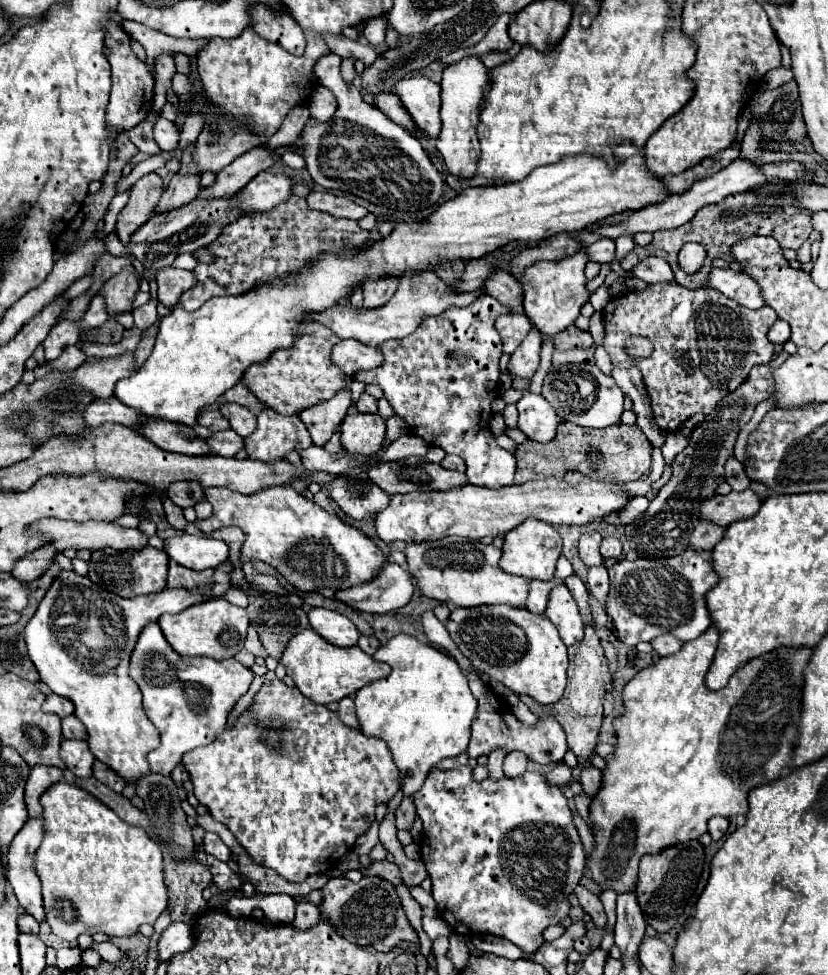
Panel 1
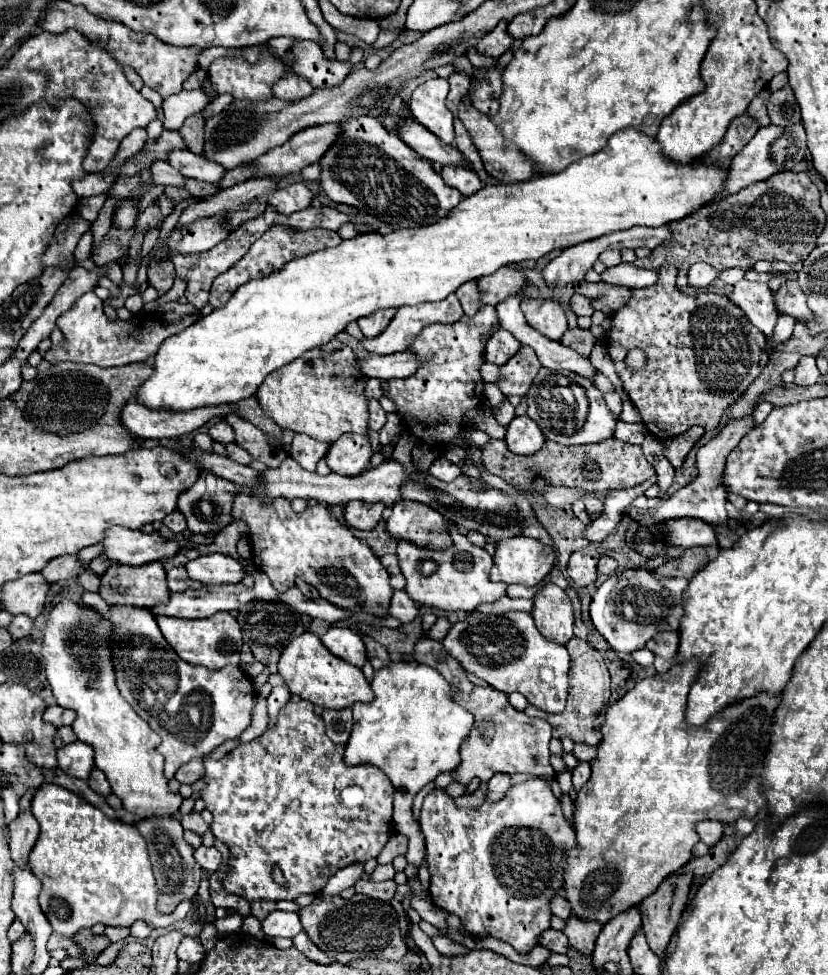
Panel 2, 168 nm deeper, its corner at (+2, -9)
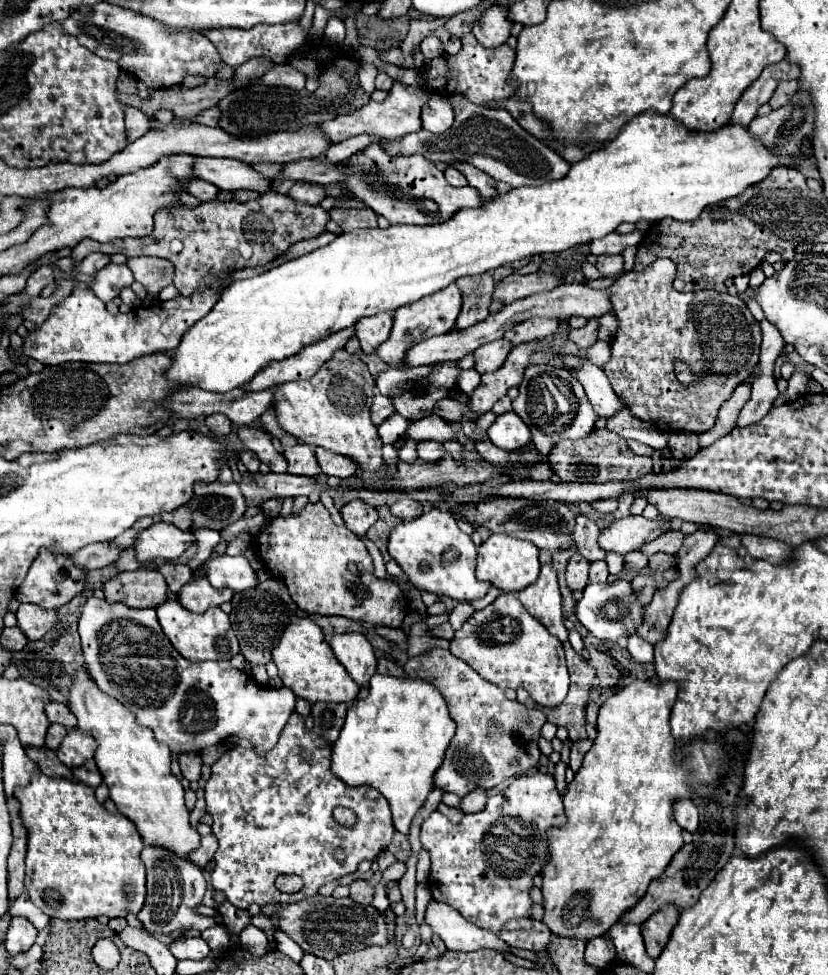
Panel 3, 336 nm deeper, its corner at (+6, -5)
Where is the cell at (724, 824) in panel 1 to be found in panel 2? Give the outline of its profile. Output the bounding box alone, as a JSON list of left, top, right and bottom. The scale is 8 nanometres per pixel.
[697,821,723,847]

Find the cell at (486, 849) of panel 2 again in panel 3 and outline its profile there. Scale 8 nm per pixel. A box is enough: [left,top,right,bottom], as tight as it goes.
[421,771,567,935]

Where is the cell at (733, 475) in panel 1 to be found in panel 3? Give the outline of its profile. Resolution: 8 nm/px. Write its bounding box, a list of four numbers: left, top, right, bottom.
[785,371,809,399]

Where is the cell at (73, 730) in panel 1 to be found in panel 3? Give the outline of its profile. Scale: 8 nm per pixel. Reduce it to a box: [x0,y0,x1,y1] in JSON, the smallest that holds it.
[45,725,67,749]

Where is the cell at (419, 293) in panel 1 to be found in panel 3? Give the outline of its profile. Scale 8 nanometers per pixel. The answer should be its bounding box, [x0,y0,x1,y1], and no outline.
[377,283,461,367]

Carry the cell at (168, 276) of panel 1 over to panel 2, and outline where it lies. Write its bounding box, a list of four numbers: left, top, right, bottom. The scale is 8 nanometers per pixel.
[149,261,173,295]

